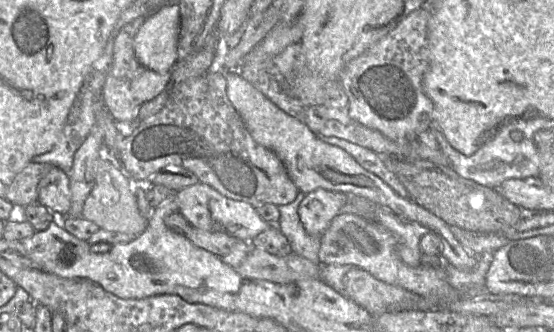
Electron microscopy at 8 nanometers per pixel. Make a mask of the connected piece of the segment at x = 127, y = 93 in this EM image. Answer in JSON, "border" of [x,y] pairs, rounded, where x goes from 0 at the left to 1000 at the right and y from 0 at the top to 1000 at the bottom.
{"border":[[[255,48],[222,78],[206,117],[204,187],[193,223],[182,304],[200,349],[217,373],[244,373],[258,310],[294,277],[307,247],[307,217],[283,220],[255,196],[242,157],[242,111],[265,54]]]}

